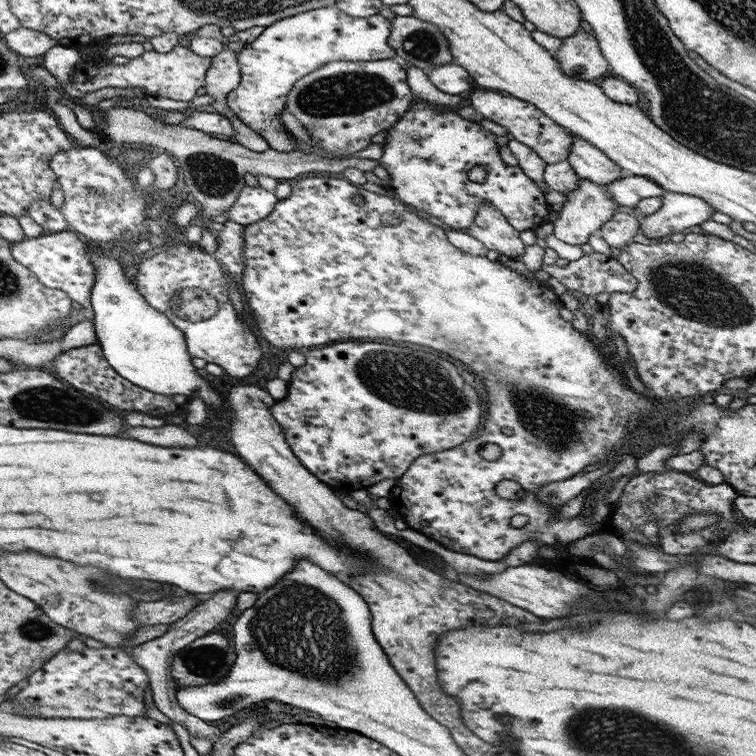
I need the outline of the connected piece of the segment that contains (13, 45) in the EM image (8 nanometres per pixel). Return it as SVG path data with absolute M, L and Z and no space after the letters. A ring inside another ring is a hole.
M19 26L17 29L1 34L2 40L15 54L29 59L33 56L45 54L47 49L55 45L55 40L43 34L43 32L35 32L35 30L29 30L29 28L23 28Z

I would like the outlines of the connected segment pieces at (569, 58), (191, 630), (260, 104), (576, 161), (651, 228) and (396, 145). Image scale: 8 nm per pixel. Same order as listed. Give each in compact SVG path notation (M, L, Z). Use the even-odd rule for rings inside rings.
M581 27L573 36L563 39L553 58L559 62L561 72L575 80L592 81L608 72L607 60L603 58L595 36Z
M231 590L212 592L207 600L197 604L185 614L183 618L173 621L161 636L125 649L129 657L147 673L147 682L149 683L155 708L157 708L161 714L165 714L169 720L185 728L191 738L203 737L213 742L215 739L219 739L225 731L221 731L213 725L206 724L204 720L199 720L196 716L191 716L191 714L185 712L183 708L179 707L179 703L177 703L177 699L175 699L177 684L173 680L173 677L171 677L171 673L169 673L171 670L171 667L169 667L171 666L171 658L173 658L175 652L181 650L183 646L189 644L189 642L193 642L193 640L200 636L211 633L212 628L215 628L219 622L223 622L228 618L231 610L233 610L235 606L237 594L238 592L231 592Z
M335 6L308 10L268 24L265 29L249 44L236 53L236 61L240 68L241 79L237 87L226 97L226 105L235 116L257 134L266 140L267 146L277 152L297 151L297 144L291 139L291 133L283 127L279 112L285 109L287 94L296 80L305 74L321 68L323 64L345 60L345 62L392 59L395 50L388 44L391 21L378 14L363 18L349 16Z
M576 135L571 136L569 156L565 158L578 178L591 180L595 184L608 185L620 179L624 173L613 161L609 160L597 147L581 140Z
M664 191L659 209L639 219L638 232L649 240L662 236L676 238L676 233L701 224L711 218L713 212L701 198Z
M414 101L403 115L391 125L385 134L381 145L382 154L378 160L381 168L387 171L388 179L381 181L380 186L388 188L393 198L399 199L409 207L415 207L434 216L451 226L455 230L462 230L471 226L479 204L491 204L497 208L497 212L507 220L509 226L521 232L521 230L534 230L545 222L549 204L540 192L537 184L529 180L519 166L507 166L499 157L498 145L495 143L495 135L489 130L479 128L477 120L466 120L459 117L453 111L441 111L442 107ZM473 166L484 166L486 176L481 183L471 182L467 178L467 171Z

